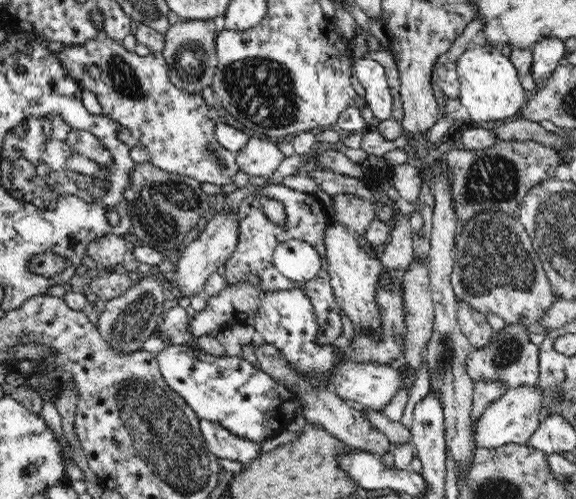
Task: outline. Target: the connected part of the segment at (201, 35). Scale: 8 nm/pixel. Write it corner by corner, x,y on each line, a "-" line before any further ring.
181,20
170,25
164,35
164,49
162,55
168,66
171,82
191,94
202,92
213,84
213,76
218,63
216,55
215,23
211,20

